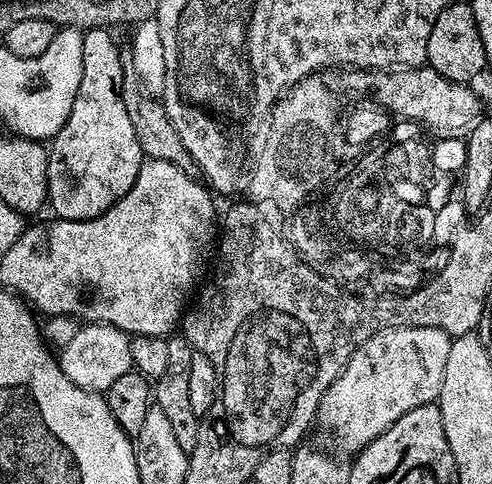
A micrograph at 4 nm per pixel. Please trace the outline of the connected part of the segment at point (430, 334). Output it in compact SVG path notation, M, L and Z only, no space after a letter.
M387 326L355 349L349 364L329 384L329 388L321 396L318 425L323 425L335 437L336 451L344 450L348 456L354 456L372 442L381 432L385 432L405 412L413 412L413 408L421 408L425 404L435 402L441 392L441 380L445 376L445 360L449 360L449 348L452 335L441 328L417 328L416 326Z

